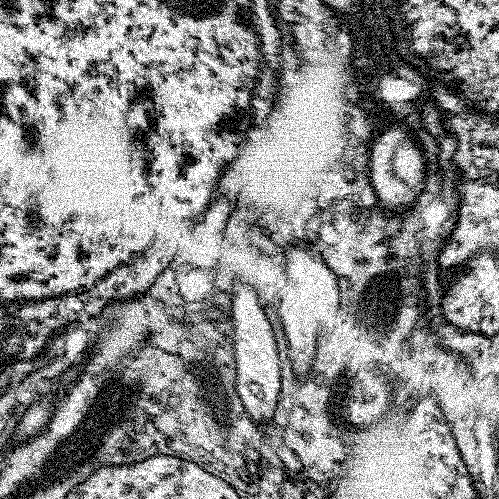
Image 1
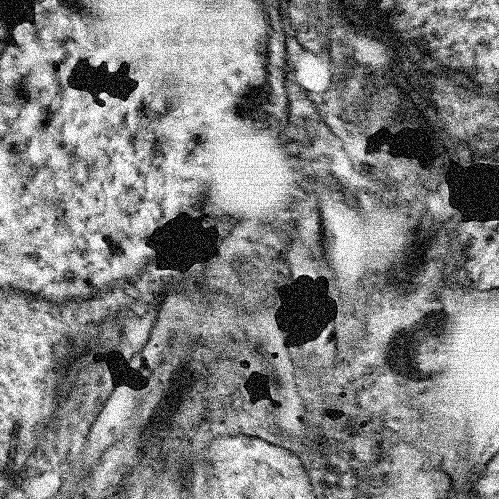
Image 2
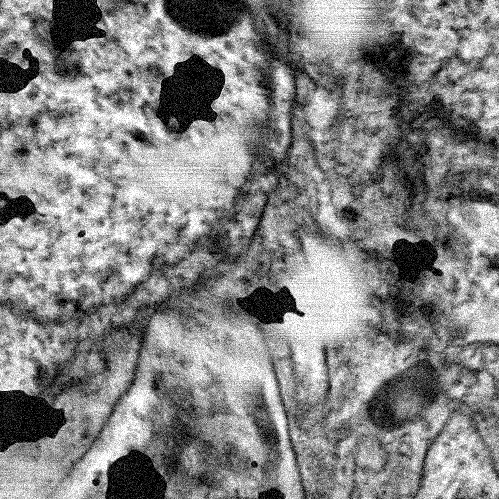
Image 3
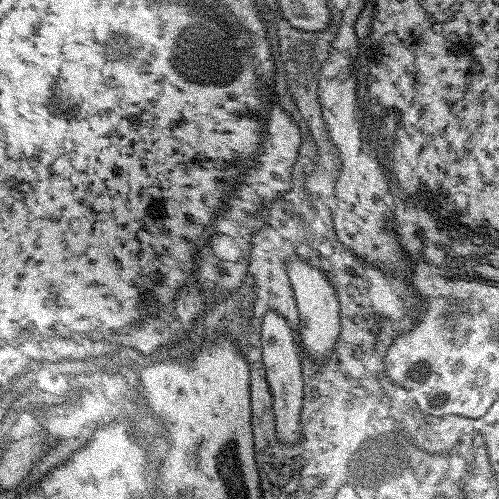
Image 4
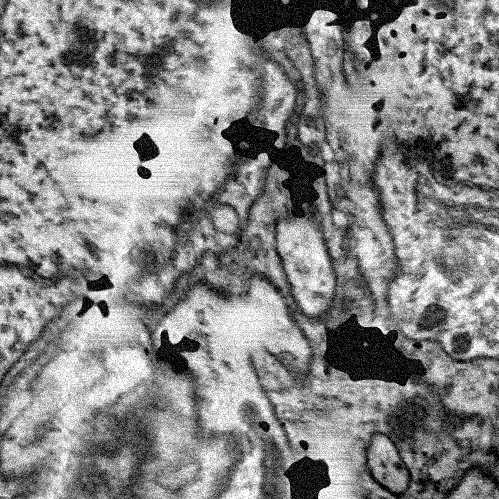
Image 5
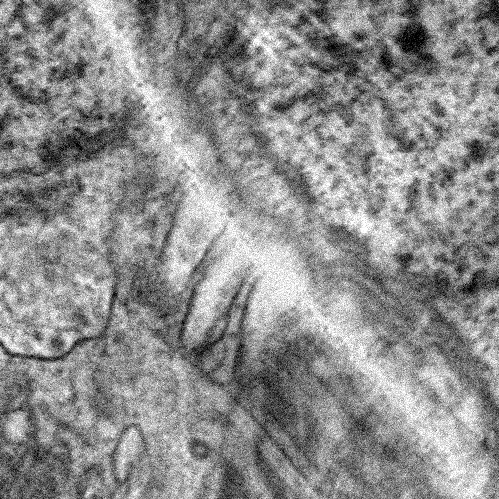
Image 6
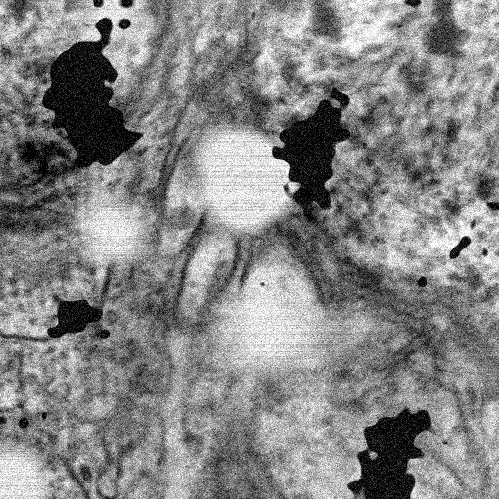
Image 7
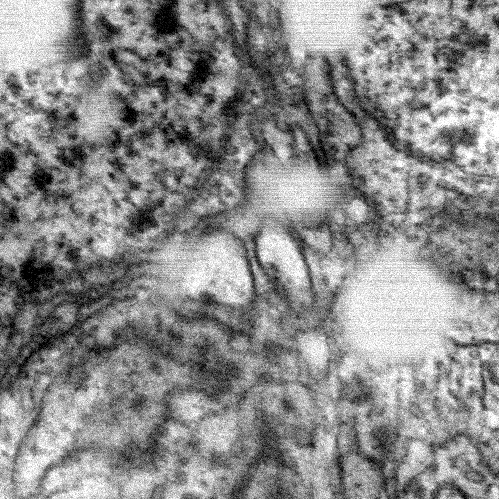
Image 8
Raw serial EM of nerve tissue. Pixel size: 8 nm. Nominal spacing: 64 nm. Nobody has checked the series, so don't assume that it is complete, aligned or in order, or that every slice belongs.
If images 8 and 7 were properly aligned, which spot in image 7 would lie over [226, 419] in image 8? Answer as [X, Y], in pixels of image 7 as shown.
[268, 419]

